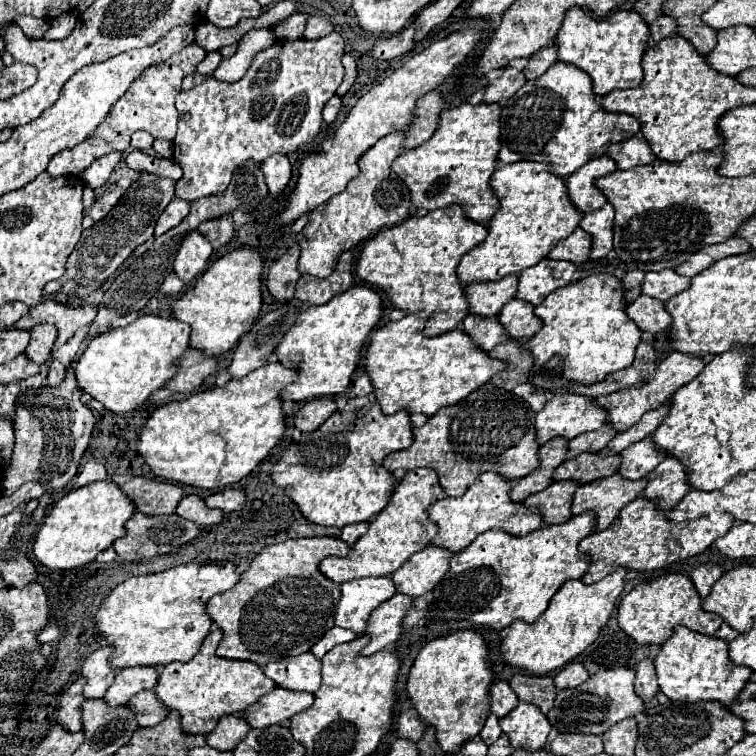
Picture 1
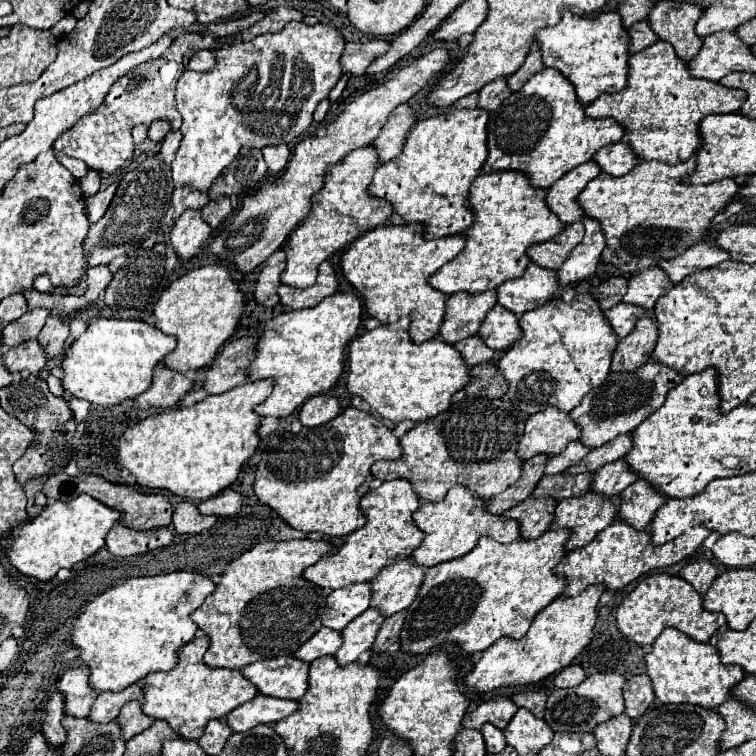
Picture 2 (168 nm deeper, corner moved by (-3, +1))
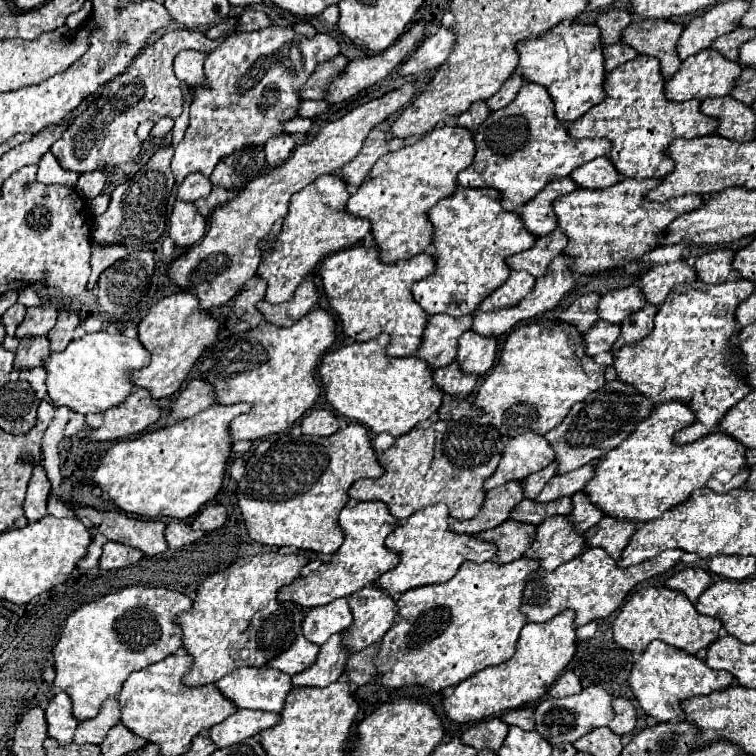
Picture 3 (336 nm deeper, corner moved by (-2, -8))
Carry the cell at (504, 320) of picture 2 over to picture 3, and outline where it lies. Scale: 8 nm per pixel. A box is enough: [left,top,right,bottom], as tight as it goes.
[457,332,497,376]

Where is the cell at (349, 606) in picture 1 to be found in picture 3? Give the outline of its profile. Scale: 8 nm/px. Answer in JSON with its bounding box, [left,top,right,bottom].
[303,598,353,646]

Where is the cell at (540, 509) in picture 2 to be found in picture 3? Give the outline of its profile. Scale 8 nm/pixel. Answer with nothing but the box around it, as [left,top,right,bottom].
[475,520,535,564]

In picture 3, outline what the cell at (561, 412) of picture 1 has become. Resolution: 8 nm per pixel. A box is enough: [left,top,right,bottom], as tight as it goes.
[485,432,553,490]

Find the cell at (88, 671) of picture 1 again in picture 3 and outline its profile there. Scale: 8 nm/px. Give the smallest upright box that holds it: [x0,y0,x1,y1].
[45,694,79,746]

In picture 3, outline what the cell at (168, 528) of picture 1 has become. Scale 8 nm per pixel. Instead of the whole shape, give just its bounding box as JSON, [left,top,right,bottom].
[99,542,143,570]

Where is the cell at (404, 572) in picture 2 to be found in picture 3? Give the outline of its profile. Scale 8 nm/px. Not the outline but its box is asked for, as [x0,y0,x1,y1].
[343,586,395,654]

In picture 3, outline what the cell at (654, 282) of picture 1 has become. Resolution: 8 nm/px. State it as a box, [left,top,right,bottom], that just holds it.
[597,286,647,324]

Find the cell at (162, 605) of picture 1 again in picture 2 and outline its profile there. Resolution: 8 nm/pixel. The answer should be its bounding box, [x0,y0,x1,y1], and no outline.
[72,571,216,691]

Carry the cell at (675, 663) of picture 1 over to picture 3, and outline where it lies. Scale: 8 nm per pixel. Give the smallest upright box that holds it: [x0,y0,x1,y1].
[627,640,733,722]

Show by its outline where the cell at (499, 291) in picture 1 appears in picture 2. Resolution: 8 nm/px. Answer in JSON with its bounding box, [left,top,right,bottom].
[440,289,496,343]

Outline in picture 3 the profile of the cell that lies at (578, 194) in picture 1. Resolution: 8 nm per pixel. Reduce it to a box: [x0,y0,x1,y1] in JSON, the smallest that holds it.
[519,178,579,236]

